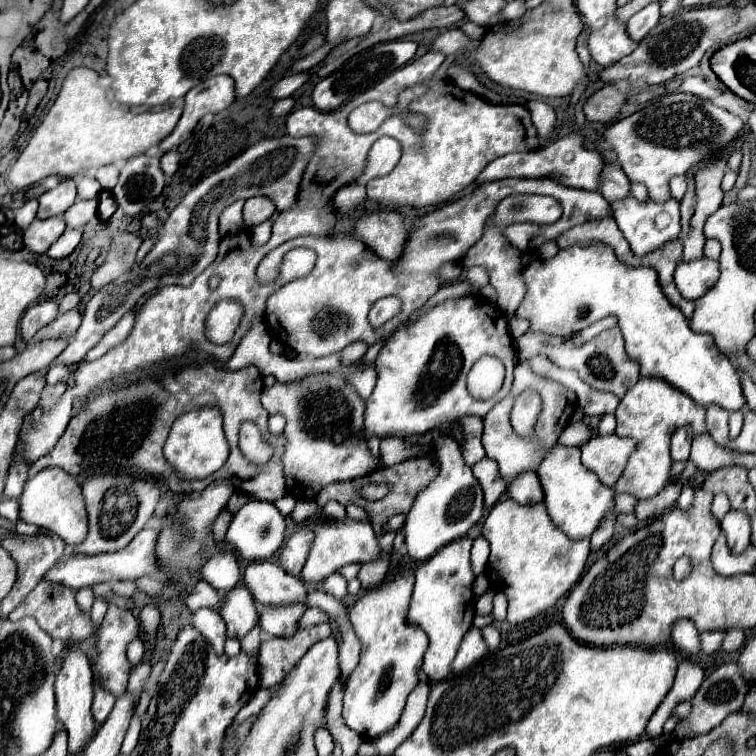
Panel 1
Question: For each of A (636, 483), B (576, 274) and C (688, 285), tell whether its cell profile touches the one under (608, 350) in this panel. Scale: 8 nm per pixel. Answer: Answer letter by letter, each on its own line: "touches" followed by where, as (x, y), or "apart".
A: touches (630, 387)
B: touches (627, 352)
C: apart

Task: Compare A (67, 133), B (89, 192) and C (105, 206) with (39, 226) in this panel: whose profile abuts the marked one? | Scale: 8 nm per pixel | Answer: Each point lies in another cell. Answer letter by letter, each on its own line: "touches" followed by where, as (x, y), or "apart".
A: apart
B: apart
C: apart

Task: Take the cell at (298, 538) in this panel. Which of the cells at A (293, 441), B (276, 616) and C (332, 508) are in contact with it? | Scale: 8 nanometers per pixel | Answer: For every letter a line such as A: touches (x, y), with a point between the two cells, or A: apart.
A: apart
B: apart
C: apart

